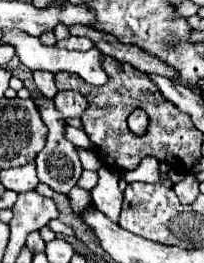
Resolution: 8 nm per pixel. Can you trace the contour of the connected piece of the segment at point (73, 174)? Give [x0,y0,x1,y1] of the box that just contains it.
[31,91,83,195]

